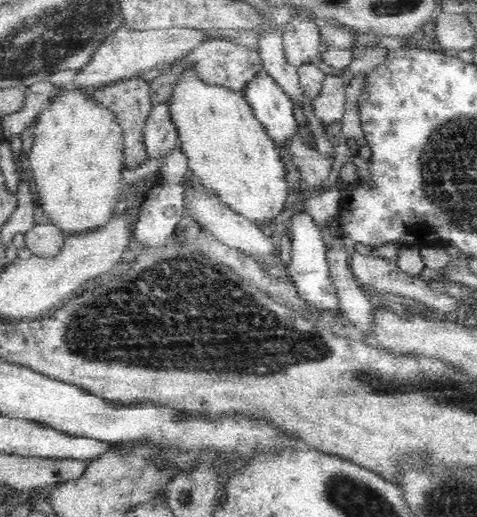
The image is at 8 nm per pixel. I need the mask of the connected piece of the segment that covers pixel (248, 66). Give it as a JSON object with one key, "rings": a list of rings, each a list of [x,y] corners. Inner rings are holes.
{"rings":[[[223,37],[205,38],[200,44],[190,49],[181,59],[176,59],[170,65],[169,69],[163,69],[159,77],[155,77],[149,83],[149,93],[152,105],[171,99],[173,89],[180,83],[182,76],[186,72],[193,72],[201,82],[209,86],[218,86],[230,89],[236,92],[243,92],[245,85],[249,85],[257,73],[261,71],[262,59],[259,57],[258,51],[249,49],[240,44],[238,41],[233,42]]]}

